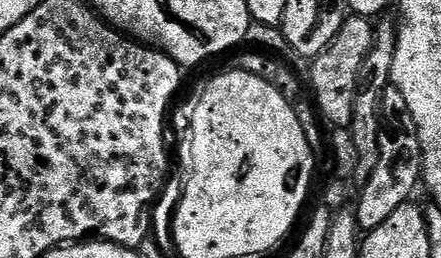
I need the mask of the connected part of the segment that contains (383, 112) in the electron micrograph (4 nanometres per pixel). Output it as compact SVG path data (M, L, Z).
M393 85L383 90L379 100L378 118L381 124L377 139L377 165L367 184L361 188L359 207L354 208L355 218L364 232L377 229L395 210L412 198L415 186L421 183L421 148L419 138L415 135L413 117L409 113L409 105L405 105L405 96L401 89Z

